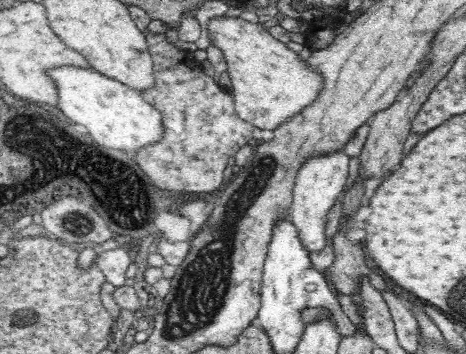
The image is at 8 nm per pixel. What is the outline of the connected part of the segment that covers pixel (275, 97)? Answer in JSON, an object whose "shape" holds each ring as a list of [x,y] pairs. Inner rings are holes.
{"shape":[[[214,16],[207,21],[206,34],[226,62],[239,118],[254,127],[274,131],[280,124],[310,106],[322,88],[317,72],[310,72],[306,60],[300,60],[294,51],[272,37],[259,23],[252,23],[239,16]]]}

